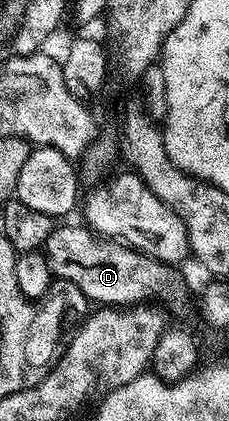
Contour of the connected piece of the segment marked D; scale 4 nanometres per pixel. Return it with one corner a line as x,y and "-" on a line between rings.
56,226
47,239
45,254
52,276
77,283
80,293
92,304
143,305
155,301
151,299
160,299
167,308
183,307
187,303
187,283
178,266
153,259
118,239
96,235
86,226

